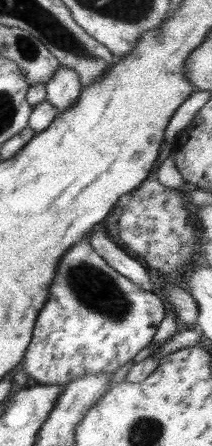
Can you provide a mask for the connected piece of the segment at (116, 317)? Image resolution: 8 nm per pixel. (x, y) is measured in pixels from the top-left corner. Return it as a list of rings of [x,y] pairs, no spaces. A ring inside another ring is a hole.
[[[81,239],[59,261],[57,275],[49,286],[49,297],[36,318],[32,341],[22,360],[23,371],[38,384],[61,386],[83,375],[112,375],[152,343],[165,313],[163,301],[157,295],[117,273],[87,240]]]

